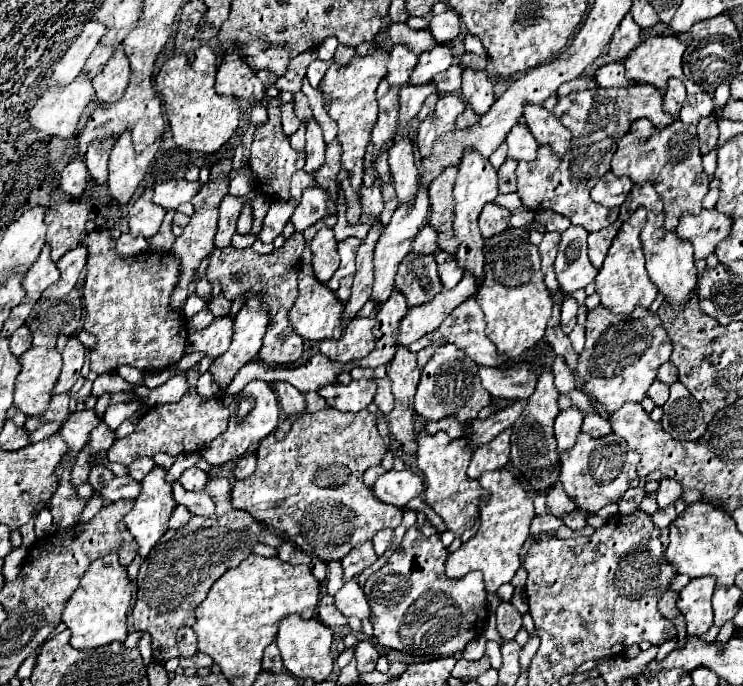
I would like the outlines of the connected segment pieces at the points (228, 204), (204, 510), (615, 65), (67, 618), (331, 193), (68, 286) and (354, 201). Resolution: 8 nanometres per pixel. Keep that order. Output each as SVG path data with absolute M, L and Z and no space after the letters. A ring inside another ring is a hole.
M226 194L218 206L218 232L216 232L216 246L224 248L230 246L230 238L236 232L236 220L242 210L242 198Z
M172 482L172 498L176 500L176 504L186 506L192 514L210 516L214 512L214 502L206 492L188 492L178 482Z
M610 62L604 64L596 70L596 82L602 88L612 88L612 86L632 86L636 84L634 80L626 80L624 76L624 64L622 62Z
M108 554L104 558L94 560L62 612L62 622L72 632L70 638L72 648L84 650L84 648L106 646L114 640L124 642L128 636L126 616L128 616L130 598L132 598L132 586L126 568L118 564L118 556Z
M338 140L326 144L326 160L322 164L322 168L318 168L316 172L312 172L312 180L316 182L316 186L320 186L326 194L328 194L328 216L336 214L336 198L338 185L336 183L336 176L340 172L340 144Z
M76 246L74 250L66 252L58 262L58 270L60 270L60 280L56 284L52 284L48 290L42 292L42 300L58 300L64 298L76 284L80 278L80 272L86 266L86 248L84 246Z
M348 178L342 180L340 188L342 188L342 192L344 192L344 200L346 200L346 220L348 220L350 226L354 226L354 224L360 222L360 214L362 214L360 200L358 200L358 196L354 194L354 190L352 190Z

